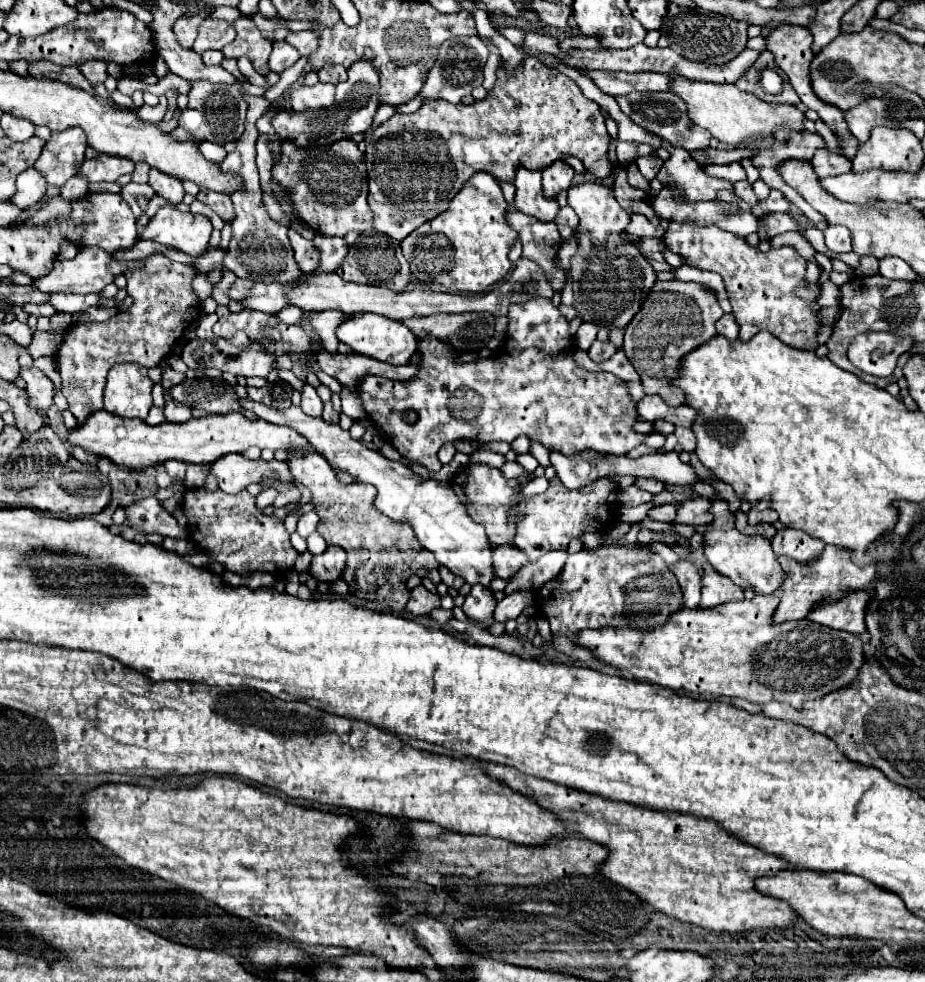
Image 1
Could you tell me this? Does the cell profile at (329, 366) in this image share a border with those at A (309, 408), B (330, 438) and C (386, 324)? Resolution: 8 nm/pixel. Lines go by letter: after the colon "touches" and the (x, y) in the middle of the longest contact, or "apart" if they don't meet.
A: apart
B: apart
C: touches (379, 359)

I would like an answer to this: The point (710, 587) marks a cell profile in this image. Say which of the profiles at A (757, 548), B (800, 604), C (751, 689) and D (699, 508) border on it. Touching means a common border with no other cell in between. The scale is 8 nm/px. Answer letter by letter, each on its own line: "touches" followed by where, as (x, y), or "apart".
A: touches (726, 577)
B: apart
C: touches (720, 604)
D: apart

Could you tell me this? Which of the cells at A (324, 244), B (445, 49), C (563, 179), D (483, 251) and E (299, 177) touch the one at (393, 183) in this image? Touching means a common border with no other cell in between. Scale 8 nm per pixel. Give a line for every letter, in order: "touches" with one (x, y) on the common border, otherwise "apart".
A: apart
B: touches (442, 99)
C: touches (552, 163)
D: touches (452, 199)
E: touches (367, 191)

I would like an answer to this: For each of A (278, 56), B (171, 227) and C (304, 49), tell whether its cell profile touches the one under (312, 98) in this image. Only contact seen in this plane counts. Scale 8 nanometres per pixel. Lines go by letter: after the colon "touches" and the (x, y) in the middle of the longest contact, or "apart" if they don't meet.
A: apart
B: apart
C: apart

